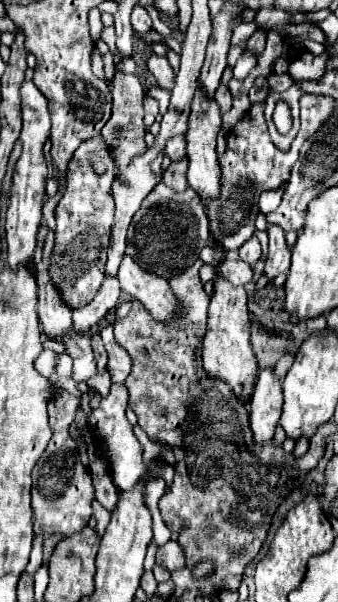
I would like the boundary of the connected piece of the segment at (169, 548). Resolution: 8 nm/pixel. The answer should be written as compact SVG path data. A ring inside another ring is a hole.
M169 540L167 544L157 548L157 564L167 568L169 572L173 572L177 568L183 568L183 558L185 558L185 554L175 540Z

